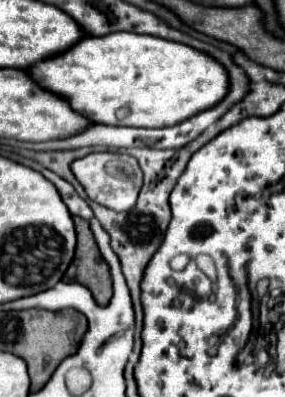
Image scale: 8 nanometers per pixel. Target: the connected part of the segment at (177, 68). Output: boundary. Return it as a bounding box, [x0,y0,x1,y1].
[28,31,230,127]

